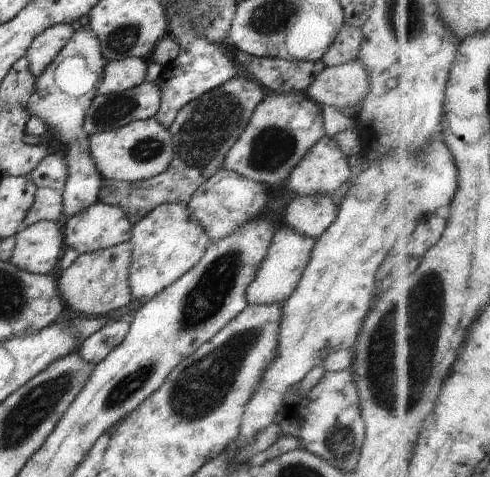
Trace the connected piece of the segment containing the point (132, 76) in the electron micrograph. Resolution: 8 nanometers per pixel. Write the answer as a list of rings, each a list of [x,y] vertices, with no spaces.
[[[126,57],[107,63],[97,85],[97,94],[126,92],[141,85],[146,81],[148,65],[147,60],[136,57]]]

